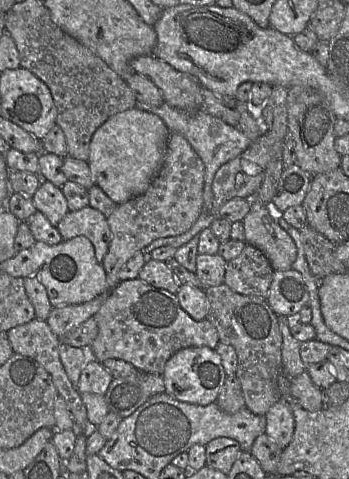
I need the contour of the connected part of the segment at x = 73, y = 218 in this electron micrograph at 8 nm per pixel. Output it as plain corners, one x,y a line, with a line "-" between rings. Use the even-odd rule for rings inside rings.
90,206
80,210
69,211
56,225
63,240
69,240
77,236
88,238
94,248
98,262
102,262
108,252
111,241
111,231
107,216

